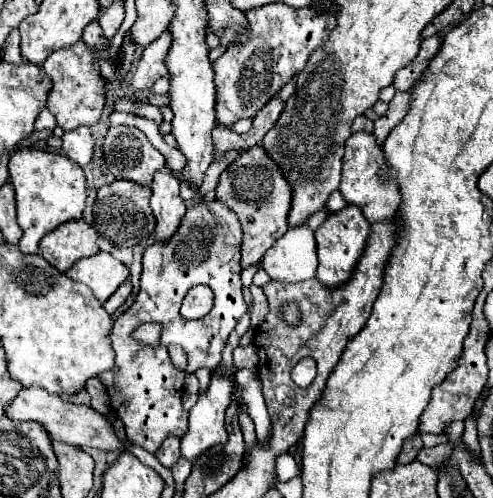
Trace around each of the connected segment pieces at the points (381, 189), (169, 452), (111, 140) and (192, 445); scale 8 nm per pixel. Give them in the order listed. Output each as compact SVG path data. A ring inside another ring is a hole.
M355 132L345 142L345 156L343 156L343 180L341 180L341 194L349 204L355 204L361 208L363 216L371 222L383 222L395 216L401 195L395 180L381 180L379 171L385 168L385 157L381 146L375 144L375 136L367 132Z
M167 436L165 442L161 444L161 450L157 450L155 456L163 466L171 468L179 460L179 438L177 436Z
M113 126L105 134L105 158L117 180L131 180L151 186L155 172L165 166L165 158L151 146L147 136L133 126Z
M213 374L211 384L207 388L207 392L203 392L199 396L199 402L191 408L189 412L189 430L187 434L181 438L181 458L195 462L201 454L205 454L209 448L213 448L215 444L225 444L227 442L227 430L225 430L225 410L229 406L229 398L233 394L233 374L225 376L225 378L217 378Z

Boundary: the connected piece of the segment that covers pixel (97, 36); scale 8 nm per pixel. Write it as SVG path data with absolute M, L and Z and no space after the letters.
M93 20L93 22L89 22L85 26L85 30L83 30L83 42L87 46L99 46L99 44L103 44L103 32L101 32L101 26L99 26L97 20Z

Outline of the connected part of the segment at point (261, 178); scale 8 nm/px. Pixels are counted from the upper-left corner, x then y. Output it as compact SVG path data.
M253 146L241 152L235 158L235 162L225 168L225 172L221 174L217 182L215 196L219 202L229 206L229 210L233 210L241 222L241 228L243 228L241 268L259 264L263 254L275 244L275 240L289 230L287 226L289 184L281 178L277 164L265 158L265 152L261 150L261 146Z

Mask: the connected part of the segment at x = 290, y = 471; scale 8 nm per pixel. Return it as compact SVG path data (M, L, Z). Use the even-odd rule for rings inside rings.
M285 452L285 454L277 456L277 478L281 482L287 482L287 480L291 480L297 474L299 474L299 468L297 468L297 462L293 460L291 454Z

